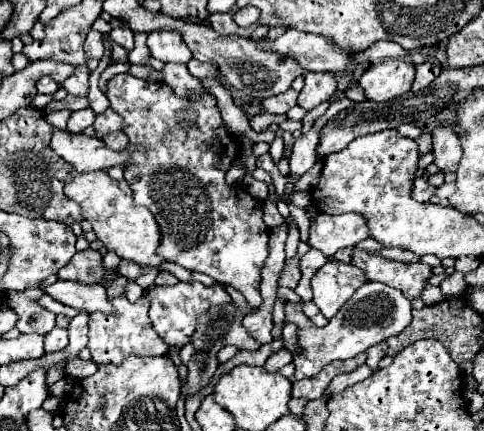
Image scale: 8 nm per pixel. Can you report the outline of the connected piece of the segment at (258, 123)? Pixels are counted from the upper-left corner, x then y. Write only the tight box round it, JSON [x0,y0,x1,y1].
[250,115,287,133]

